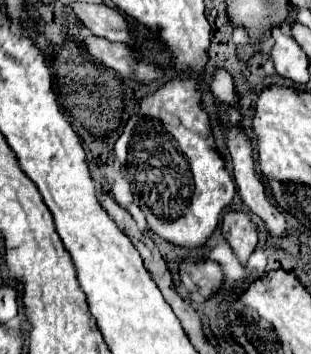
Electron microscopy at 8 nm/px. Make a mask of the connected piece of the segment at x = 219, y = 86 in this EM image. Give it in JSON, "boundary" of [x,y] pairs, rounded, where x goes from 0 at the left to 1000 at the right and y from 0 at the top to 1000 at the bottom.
{"boundary":[[[695,195],[695,218],[688,218],[688,229],[675,234],[675,246],[682,246],[688,268],[695,268],[707,285],[733,291],[733,297],[752,297],[752,291],[765,285],[759,268],[752,268],[746,218],[740,218],[740,206],[733,206],[727,195]]]}

